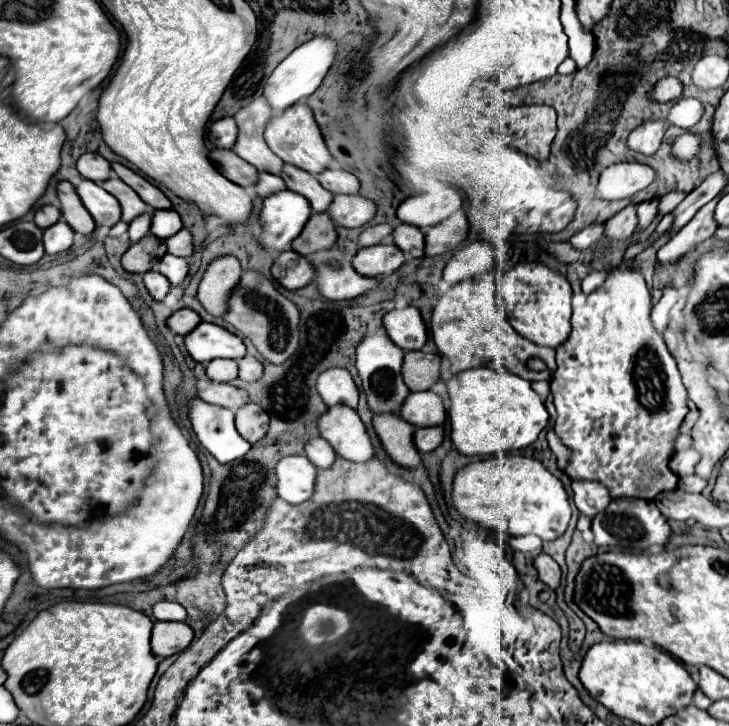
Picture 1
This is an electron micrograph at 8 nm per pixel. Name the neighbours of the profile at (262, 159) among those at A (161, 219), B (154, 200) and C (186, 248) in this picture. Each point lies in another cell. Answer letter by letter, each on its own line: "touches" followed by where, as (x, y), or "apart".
A: apart
B: apart
C: apart

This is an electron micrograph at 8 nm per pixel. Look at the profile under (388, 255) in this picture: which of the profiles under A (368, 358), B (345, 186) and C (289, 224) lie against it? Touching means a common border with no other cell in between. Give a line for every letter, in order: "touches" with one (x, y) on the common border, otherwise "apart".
A: apart
B: apart
C: apart

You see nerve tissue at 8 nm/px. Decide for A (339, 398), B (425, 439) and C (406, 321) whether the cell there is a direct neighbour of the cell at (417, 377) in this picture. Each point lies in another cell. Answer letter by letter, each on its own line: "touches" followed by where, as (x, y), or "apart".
A: apart
B: apart
C: touches (412, 350)

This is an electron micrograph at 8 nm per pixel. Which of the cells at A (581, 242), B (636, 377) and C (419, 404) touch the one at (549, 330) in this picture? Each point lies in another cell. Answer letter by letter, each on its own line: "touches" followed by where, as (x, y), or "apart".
A: apart
B: touches (571, 329)
C: apart

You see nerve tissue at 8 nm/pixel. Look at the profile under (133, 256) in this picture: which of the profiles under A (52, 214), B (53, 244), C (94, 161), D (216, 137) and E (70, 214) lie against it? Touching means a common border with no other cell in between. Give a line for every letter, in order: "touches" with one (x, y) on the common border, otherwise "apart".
A: apart
B: apart
C: apart
D: apart
E: apart

